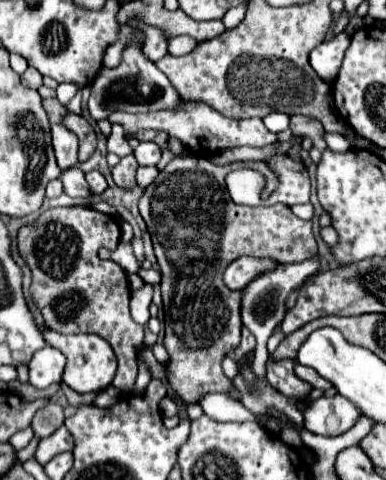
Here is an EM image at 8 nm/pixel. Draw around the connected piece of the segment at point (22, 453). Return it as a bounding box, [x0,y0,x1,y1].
[16,437,40,463]

